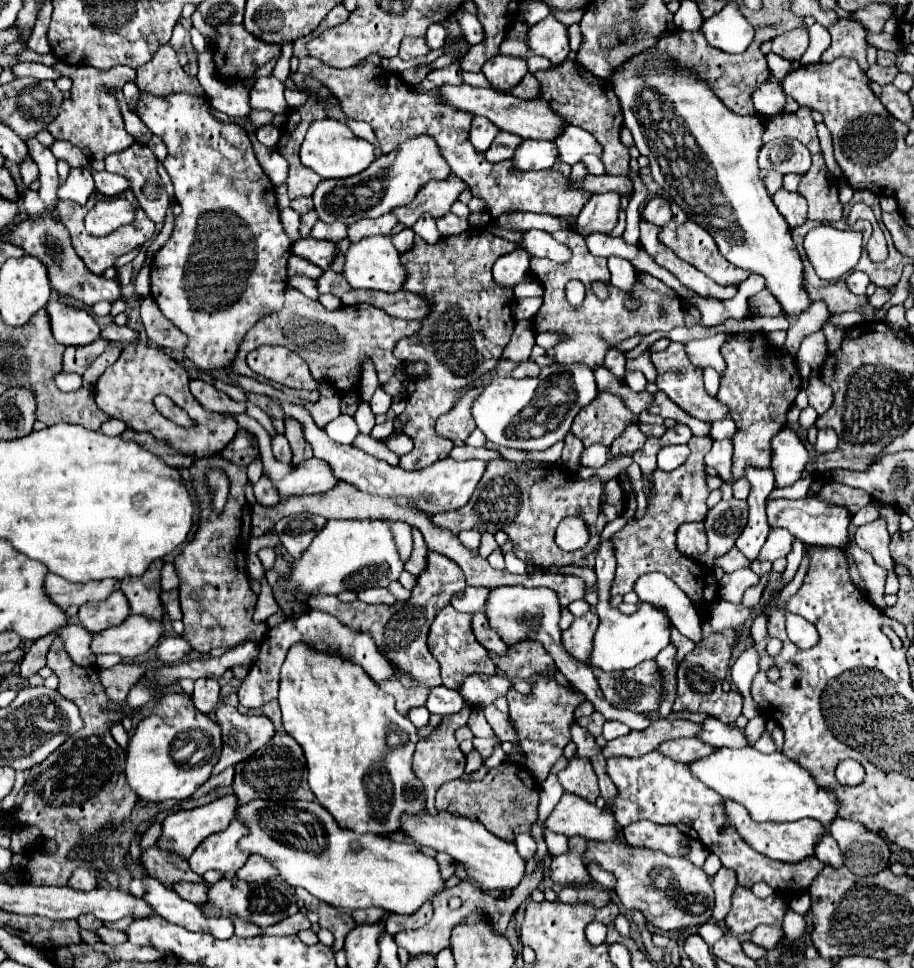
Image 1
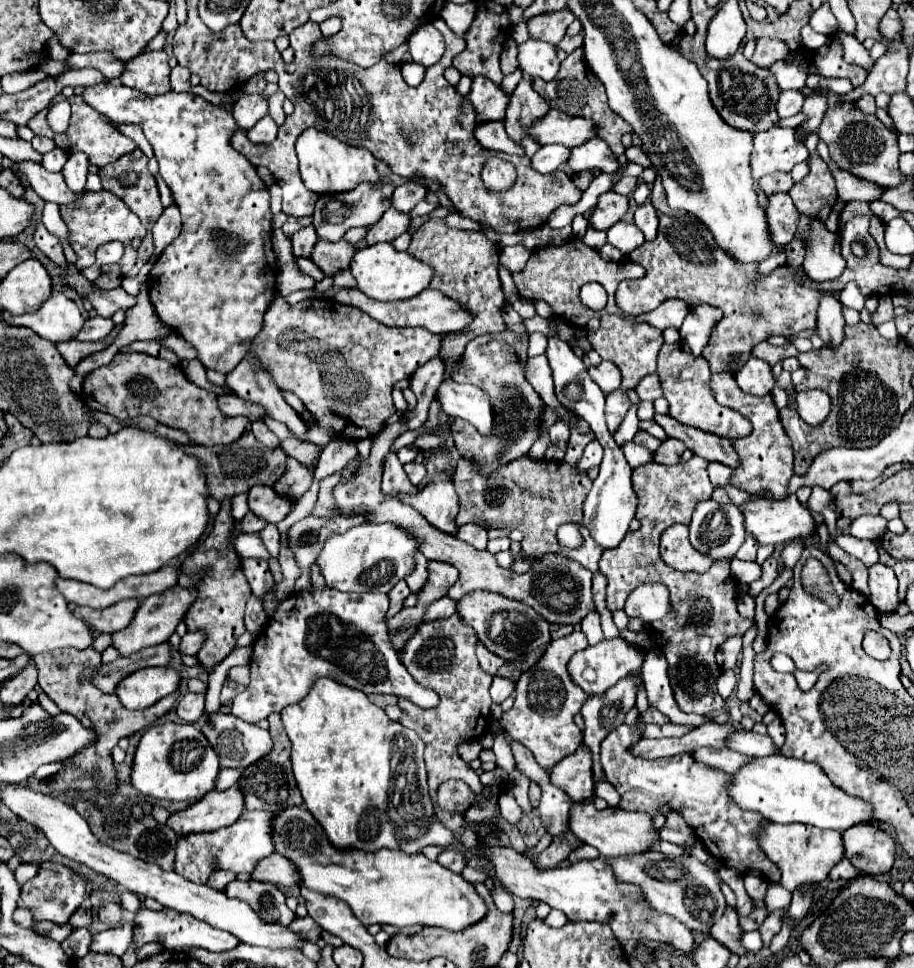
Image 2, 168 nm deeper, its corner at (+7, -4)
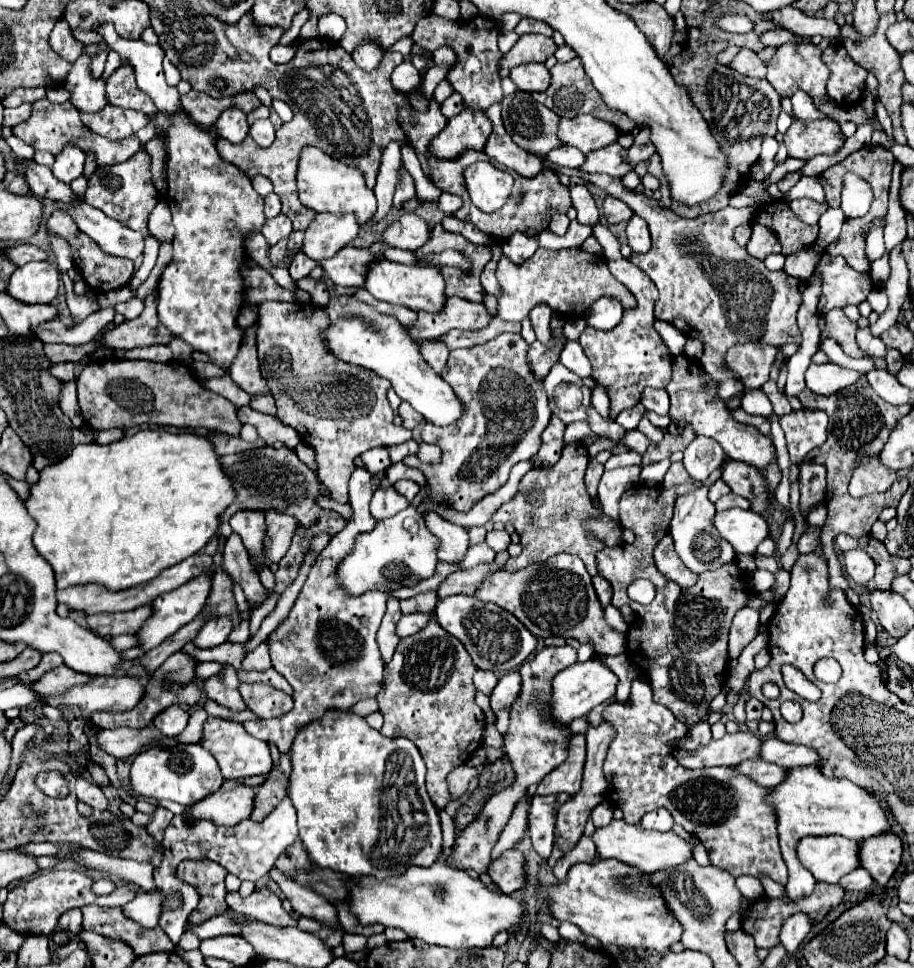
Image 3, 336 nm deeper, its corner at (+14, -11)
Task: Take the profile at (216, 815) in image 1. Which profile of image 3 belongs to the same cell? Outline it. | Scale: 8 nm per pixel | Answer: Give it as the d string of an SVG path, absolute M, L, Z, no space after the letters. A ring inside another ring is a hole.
M224 780L218 792L190 808L188 818L204 818L222 826L234 826L250 818L254 796L254 788L246 786L242 780Z

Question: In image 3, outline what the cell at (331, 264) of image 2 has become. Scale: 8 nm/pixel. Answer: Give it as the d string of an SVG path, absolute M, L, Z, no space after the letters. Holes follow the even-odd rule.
M346 246L342 248L342 252L338 252L338 256L322 260L322 268L334 284L362 288L366 282L366 272L376 260L378 258L368 248Z

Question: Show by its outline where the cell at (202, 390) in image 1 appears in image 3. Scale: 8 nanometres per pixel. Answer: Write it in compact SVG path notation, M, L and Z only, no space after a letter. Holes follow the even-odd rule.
M242 406L242 408L238 410L238 416L240 416L240 422L242 422L242 424L252 424L252 426L258 430L260 438L266 440L268 446L272 446L274 442L280 440L284 446L288 446L290 450L294 450L294 448L298 446L298 442L300 442L298 432L294 432L294 428L282 424L282 422L280 422L278 418L274 418L274 416L256 412L256 410L252 410L250 406Z

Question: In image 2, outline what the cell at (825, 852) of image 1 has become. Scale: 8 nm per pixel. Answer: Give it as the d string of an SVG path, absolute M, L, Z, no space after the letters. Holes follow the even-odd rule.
M841 859L837 865L833 865L831 867L831 871L829 871L829 879L833 879L833 881L837 881L837 879L851 879L851 877L855 877L857 875L857 871L853 869L853 865L847 861L847 859Z

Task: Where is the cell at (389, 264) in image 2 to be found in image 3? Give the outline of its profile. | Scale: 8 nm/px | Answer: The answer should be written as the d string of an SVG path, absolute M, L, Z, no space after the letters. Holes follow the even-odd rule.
M384 258L378 260L378 264L370 266L366 286L364 286L374 298L390 302L390 304L402 304L412 310L424 310L438 314L444 308L446 302L446 282L444 276L438 272L438 268L422 268L422 266L402 266L396 262L388 262Z

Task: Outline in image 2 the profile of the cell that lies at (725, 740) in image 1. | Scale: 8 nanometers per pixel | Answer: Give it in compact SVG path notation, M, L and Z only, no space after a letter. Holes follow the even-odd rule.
M735 731L727 737L727 747L743 753L747 757L765 757L765 755L773 755L775 747L769 735L759 735L755 731Z

